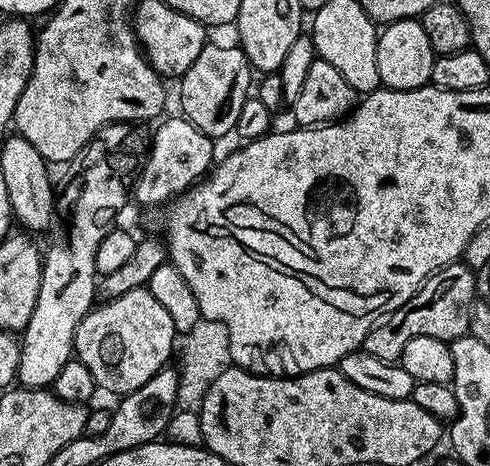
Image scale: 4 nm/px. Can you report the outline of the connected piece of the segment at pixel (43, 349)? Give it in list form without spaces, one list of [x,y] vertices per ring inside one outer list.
[[[119,123],[106,125],[99,129],[97,135],[85,145],[65,166],[66,178],[56,193],[56,217],[66,226],[58,233],[58,238],[44,249],[42,259],[42,278],[40,291],[36,295],[36,307],[32,311],[32,319],[28,319],[25,329],[20,333],[20,363],[18,364],[17,384],[24,389],[50,389],[56,375],[60,375],[64,363],[74,357],[74,336],[76,327],[95,308],[98,291],[99,271],[96,267],[96,247],[100,247],[107,227],[115,224],[114,216],[118,209],[126,205],[122,196],[127,196],[133,186],[139,169],[146,162],[146,154],[150,152],[151,130],[142,123]]]

